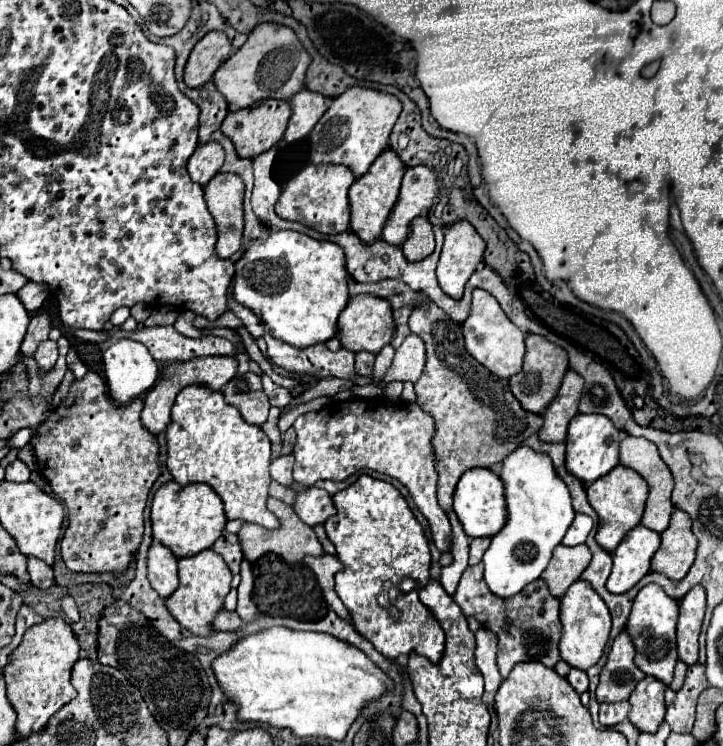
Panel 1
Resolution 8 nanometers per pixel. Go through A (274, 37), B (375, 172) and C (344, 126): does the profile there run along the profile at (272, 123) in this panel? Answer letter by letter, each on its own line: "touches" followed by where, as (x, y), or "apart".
A: touches (258, 102)
B: apart
C: apart

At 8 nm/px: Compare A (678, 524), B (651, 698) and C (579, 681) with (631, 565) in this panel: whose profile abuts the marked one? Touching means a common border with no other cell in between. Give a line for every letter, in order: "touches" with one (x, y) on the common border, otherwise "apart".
A: touches (655, 552)
B: apart
C: apart

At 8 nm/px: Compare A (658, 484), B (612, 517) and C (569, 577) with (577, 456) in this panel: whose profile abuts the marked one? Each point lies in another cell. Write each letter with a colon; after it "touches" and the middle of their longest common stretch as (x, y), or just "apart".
A: touches (618, 448)
B: touches (603, 475)
C: apart

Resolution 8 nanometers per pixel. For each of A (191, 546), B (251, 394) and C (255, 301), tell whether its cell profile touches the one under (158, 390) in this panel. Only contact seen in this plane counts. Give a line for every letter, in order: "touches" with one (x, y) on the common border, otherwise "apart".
A: apart
B: touches (227, 381)
C: apart

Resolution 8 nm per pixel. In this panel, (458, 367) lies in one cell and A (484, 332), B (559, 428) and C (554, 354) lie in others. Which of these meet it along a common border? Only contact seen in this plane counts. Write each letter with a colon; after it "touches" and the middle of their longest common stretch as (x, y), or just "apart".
A: touches (475, 358)
B: touches (542, 423)
C: touches (519, 401)

